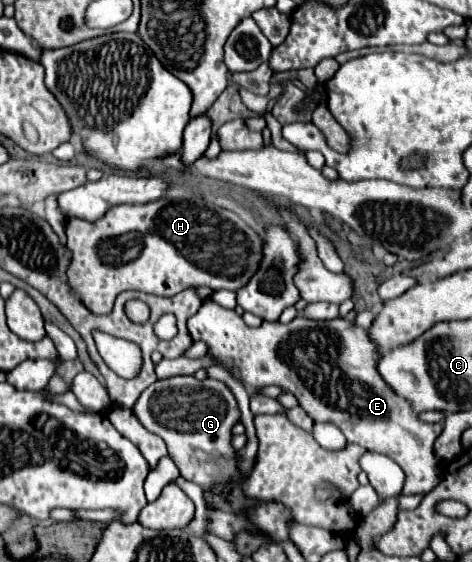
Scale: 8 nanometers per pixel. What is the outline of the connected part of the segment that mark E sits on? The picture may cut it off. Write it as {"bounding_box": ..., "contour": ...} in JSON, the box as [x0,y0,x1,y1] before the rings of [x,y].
{"bounding_box":[188,300,444,496],"contour":[[[204,300],[200,312],[196,312],[194,316],[188,318],[188,330],[190,330],[190,336],[192,336],[194,340],[202,340],[202,342],[206,342],[206,344],[208,344],[208,352],[210,352],[218,362],[222,362],[222,364],[226,364],[230,370],[234,370],[234,374],[236,374],[236,376],[238,376],[248,388],[264,388],[264,386],[270,386],[270,384],[282,386],[286,392],[296,394],[296,398],[300,400],[300,406],[302,406],[302,408],[304,408],[304,410],[316,420],[316,422],[332,422],[334,426],[338,426],[338,428],[342,430],[342,434],[346,436],[346,440],[348,440],[350,444],[358,444],[358,446],[362,446],[364,450],[378,452],[378,454],[384,454],[384,456],[396,460],[396,464],[400,464],[400,468],[402,468],[404,474],[406,474],[406,484],[404,484],[402,494],[422,494],[422,496],[424,496],[424,494],[428,494],[428,492],[430,492],[440,480],[442,480],[442,472],[440,472],[438,462],[436,462],[436,456],[434,456],[434,440],[442,434],[444,424],[422,422],[422,420],[418,418],[418,414],[412,410],[412,404],[410,404],[408,400],[404,400],[402,396],[398,396],[398,394],[396,394],[396,392],[394,392],[394,390],[382,380],[382,376],[378,374],[378,368],[376,368],[376,364],[378,364],[378,360],[380,360],[380,352],[378,352],[374,340],[370,338],[368,330],[358,328],[354,322],[348,322],[348,320],[344,320],[344,318],[332,318],[332,320],[316,322],[316,320],[308,320],[308,318],[304,318],[304,316],[296,316],[290,324],[264,322],[260,328],[250,328],[250,326],[244,324],[242,316],[238,316],[234,310],[222,308],[220,304],[212,302],[212,300]]]}

